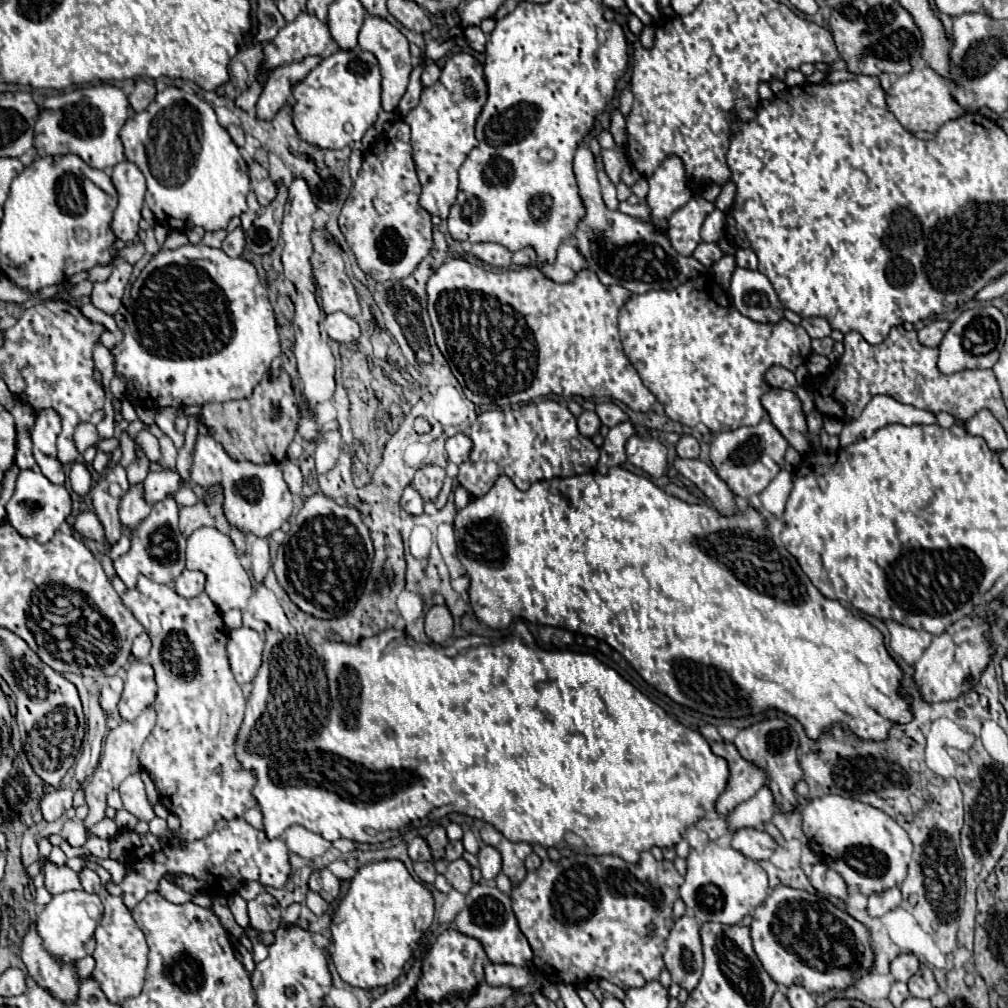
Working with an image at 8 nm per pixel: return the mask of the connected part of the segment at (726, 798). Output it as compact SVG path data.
M712 743L712 751L724 757L730 765L728 787L716 801L716 811L726 815L730 809L750 799L766 783L766 773L754 763L746 761L732 743Z

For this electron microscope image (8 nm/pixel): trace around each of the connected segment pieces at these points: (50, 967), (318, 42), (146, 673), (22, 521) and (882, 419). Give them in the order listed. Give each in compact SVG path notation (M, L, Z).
M34 923L28 925L22 941L22 961L26 963L28 973L58 999L74 1001L74 997L78 997L78 985L74 981L72 967L64 965L58 957L46 951Z
M300 13L292 23L286 23L278 35L264 47L264 61L258 69L258 77L270 73L276 67L302 61L308 55L322 55L332 37L328 25L318 17Z
M134 661L128 669L126 681L124 681L124 693L118 703L120 717L124 721L134 721L146 707L154 703L156 697L156 683L154 683L154 671L152 665L146 661Z
M20 471L16 479L16 491L12 499L6 503L6 521L22 535L36 539L38 543L48 543L56 529L66 521L66 517L72 511L72 501L70 493L62 485L50 483L42 473L36 471Z
M876 395L858 419L850 419L843 425L838 435L840 447L848 447L850 443L870 437L876 429L886 423L902 423L902 425L930 425L936 423L936 415L924 409L916 409L912 405L904 405L886 395Z

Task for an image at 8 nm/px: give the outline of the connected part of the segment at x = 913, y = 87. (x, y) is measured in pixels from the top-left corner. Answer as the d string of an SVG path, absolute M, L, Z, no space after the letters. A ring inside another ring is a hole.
M922 67L922 69L914 69L902 77L898 77L890 91L886 93L886 103L888 109L896 115L896 119L902 123L904 129L916 133L916 131L928 131L928 133L936 133L946 121L958 119L966 113L964 107L960 107L950 91L950 85L946 83L944 77L940 77L934 69L930 67Z

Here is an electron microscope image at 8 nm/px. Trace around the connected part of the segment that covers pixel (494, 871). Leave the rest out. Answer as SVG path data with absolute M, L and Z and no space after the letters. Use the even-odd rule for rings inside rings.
M482 845L480 847L478 861L480 861L480 871L482 871L482 879L484 881L494 879L500 873L500 869L502 869L500 853L494 847L490 847L490 845Z

